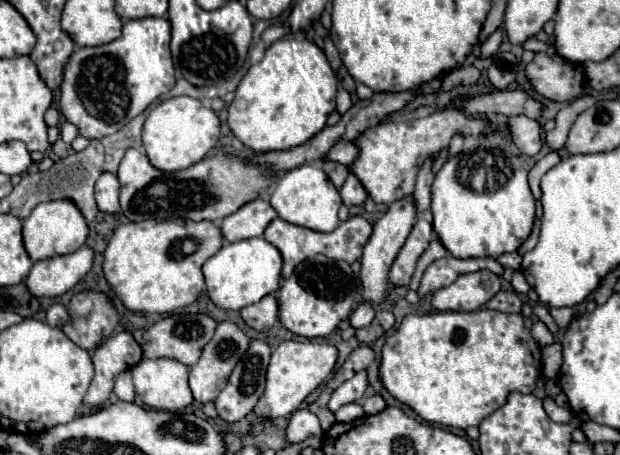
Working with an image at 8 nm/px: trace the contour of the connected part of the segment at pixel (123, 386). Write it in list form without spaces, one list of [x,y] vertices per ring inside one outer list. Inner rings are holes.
[[[124,371],[124,373],[120,373],[120,377],[116,377],[114,393],[118,395],[120,401],[134,401],[136,391],[134,391],[134,383],[132,383],[130,371]]]

